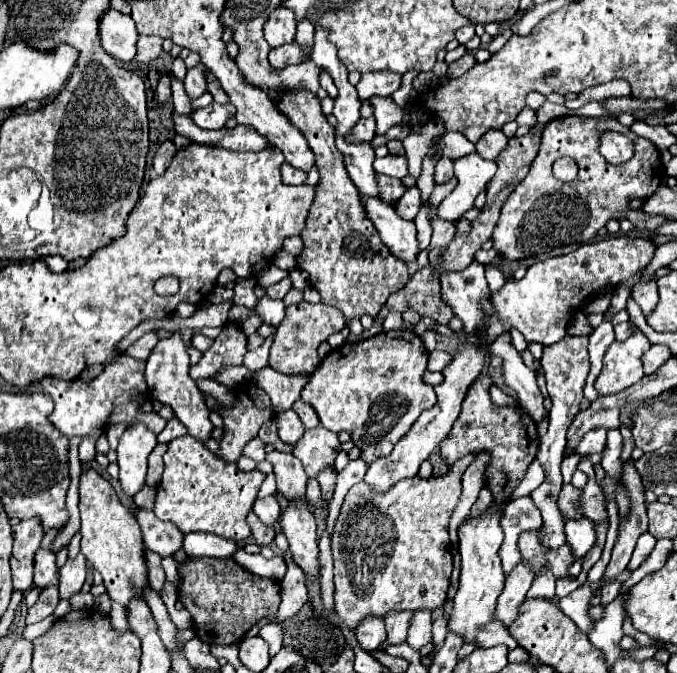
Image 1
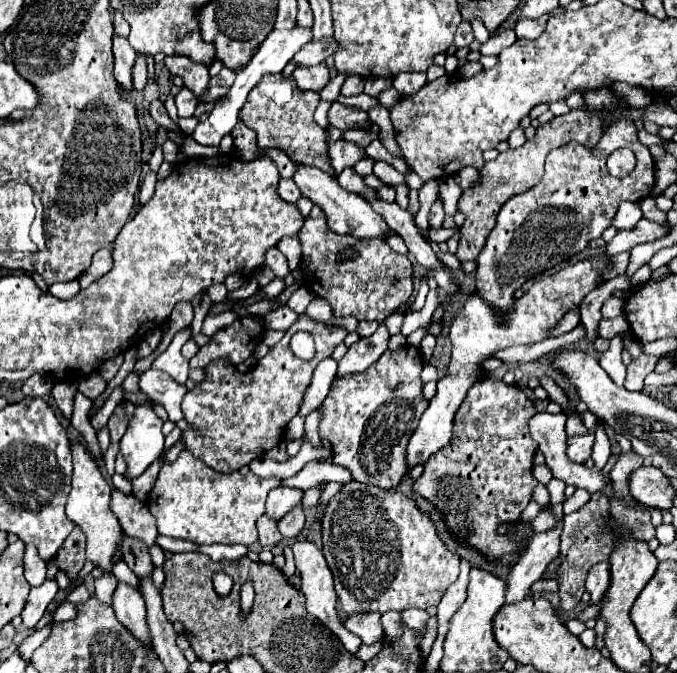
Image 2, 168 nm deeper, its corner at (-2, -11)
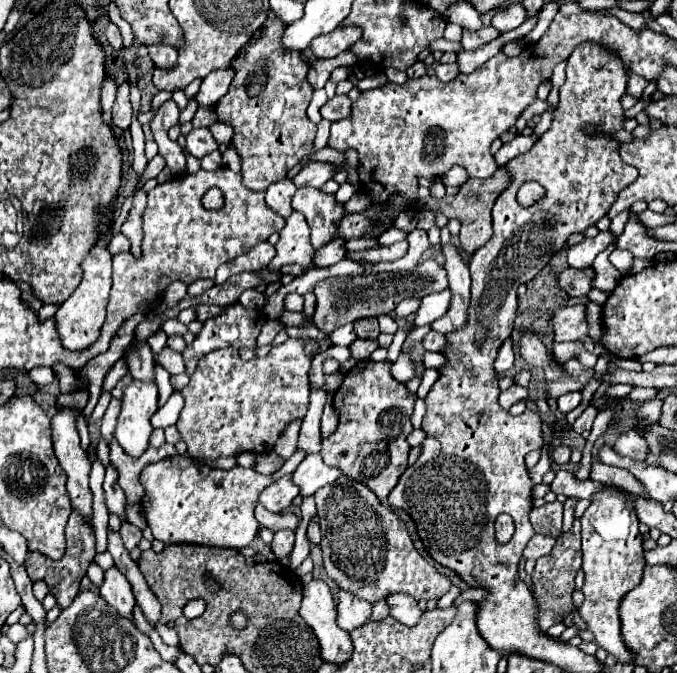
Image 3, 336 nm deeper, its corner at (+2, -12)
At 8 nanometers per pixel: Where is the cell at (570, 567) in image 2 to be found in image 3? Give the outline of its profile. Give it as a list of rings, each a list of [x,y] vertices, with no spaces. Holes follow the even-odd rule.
[[[575,518],[569,532],[563,532],[557,538],[557,544],[551,552],[551,560],[537,560],[533,570],[533,594],[539,604],[539,628],[541,632],[549,630],[553,624],[563,622],[573,612],[573,590],[575,590],[575,576],[581,570],[581,520]]]

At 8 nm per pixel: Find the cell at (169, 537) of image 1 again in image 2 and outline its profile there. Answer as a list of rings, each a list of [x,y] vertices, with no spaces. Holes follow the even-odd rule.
[[[111,489],[111,511],[117,515],[121,529],[127,537],[143,539],[149,547],[155,545],[157,527],[147,505],[133,495],[125,495],[119,489]]]

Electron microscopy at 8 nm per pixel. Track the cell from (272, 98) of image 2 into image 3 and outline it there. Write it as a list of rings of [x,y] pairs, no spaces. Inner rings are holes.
[[[273,12],[263,24],[259,38],[249,40],[233,60],[235,78],[229,92],[217,102],[217,118],[233,126],[233,148],[243,158],[243,184],[253,190],[267,190],[269,184],[287,176],[287,172],[311,152],[317,126],[307,118],[313,88],[305,76],[309,64],[299,58],[299,52],[285,52],[279,38],[285,30]]]

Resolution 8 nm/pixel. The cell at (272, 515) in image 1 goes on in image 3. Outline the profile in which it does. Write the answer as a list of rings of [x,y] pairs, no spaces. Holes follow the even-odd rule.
[[[283,476],[281,480],[273,482],[271,486],[267,486],[261,492],[259,502],[271,512],[283,512],[291,506],[291,502],[297,494],[299,494],[299,488],[289,480],[289,476]]]

